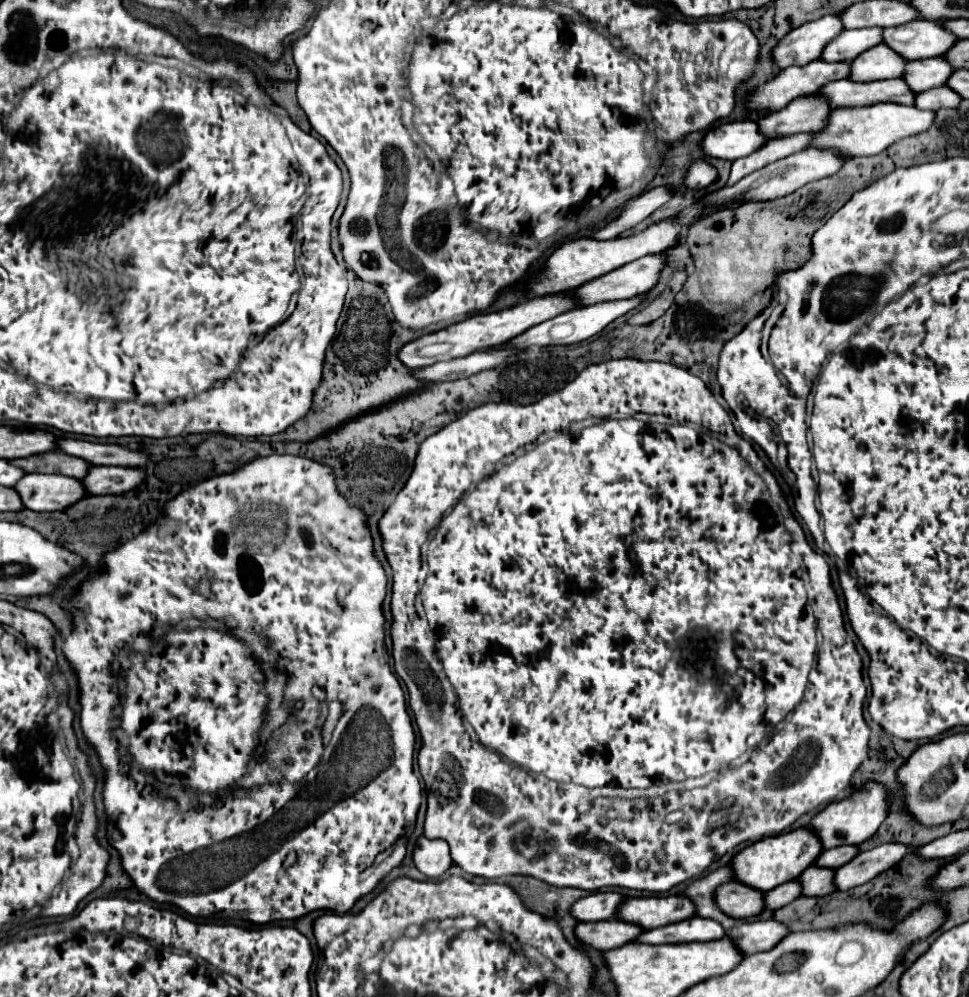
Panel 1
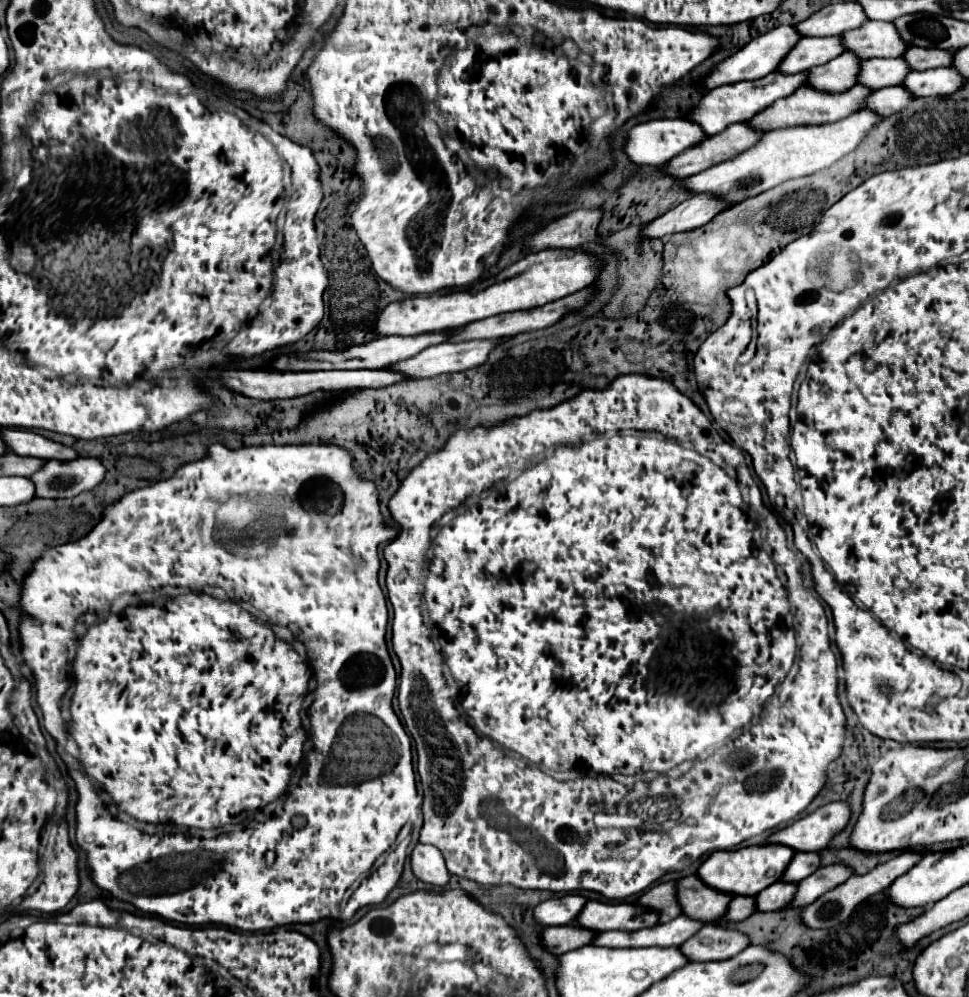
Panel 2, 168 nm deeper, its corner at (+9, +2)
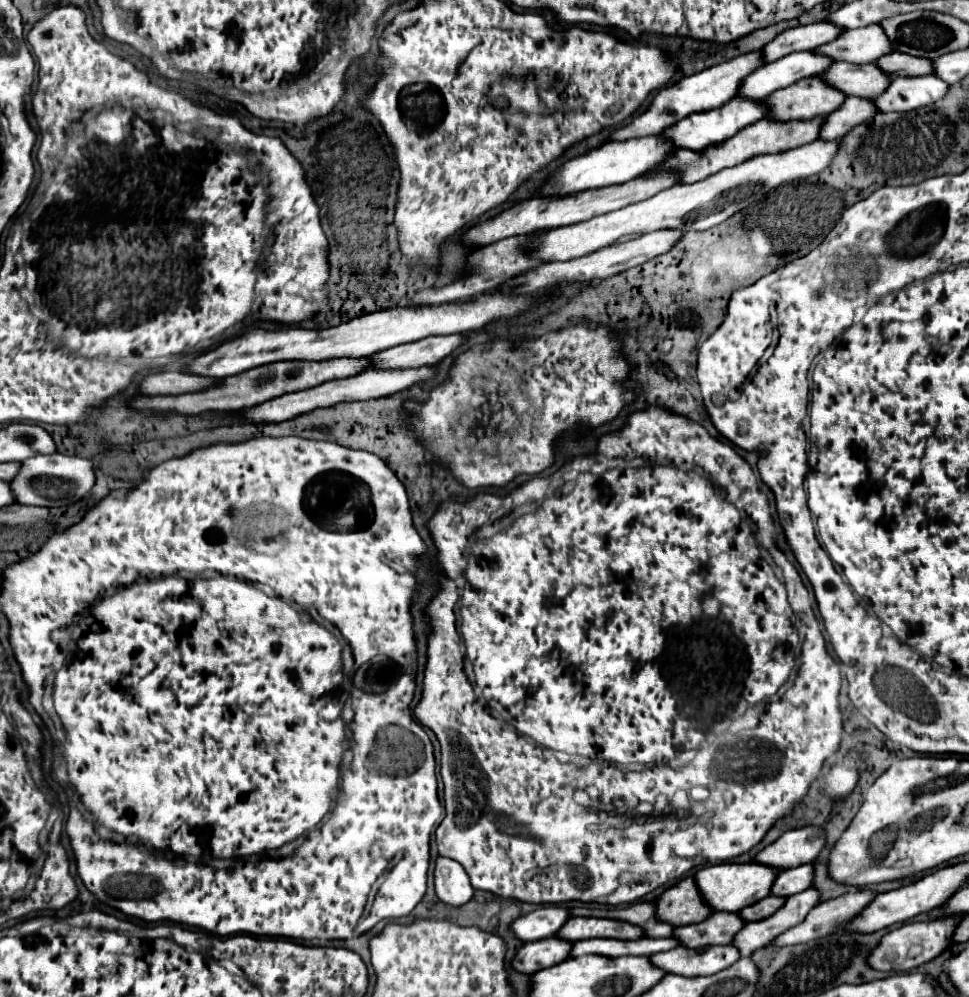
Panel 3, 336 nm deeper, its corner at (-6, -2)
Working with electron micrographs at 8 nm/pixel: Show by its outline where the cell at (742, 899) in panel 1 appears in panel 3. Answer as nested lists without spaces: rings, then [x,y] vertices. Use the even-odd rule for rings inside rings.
[[[692,877],[678,881],[656,899],[656,919],[674,927],[700,923],[710,913]]]

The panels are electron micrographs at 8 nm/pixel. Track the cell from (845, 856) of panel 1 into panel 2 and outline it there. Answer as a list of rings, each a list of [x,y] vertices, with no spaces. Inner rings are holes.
[[[797,853],[791,863],[789,869],[783,873],[783,881],[803,881],[805,877],[809,877],[813,871],[817,871],[817,867],[821,867],[821,859],[819,853]]]

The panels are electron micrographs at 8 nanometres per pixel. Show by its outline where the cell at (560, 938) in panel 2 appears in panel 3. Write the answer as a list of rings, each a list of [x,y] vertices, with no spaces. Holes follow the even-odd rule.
[[[546,937],[532,943],[524,943],[512,959],[512,969],[518,973],[532,975],[540,969],[546,969],[550,965],[564,961],[570,953],[570,947],[572,943],[562,941],[558,937]]]

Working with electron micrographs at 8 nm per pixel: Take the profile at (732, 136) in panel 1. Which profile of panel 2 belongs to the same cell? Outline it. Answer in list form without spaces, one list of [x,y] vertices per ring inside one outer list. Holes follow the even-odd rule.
[[[653,119],[647,123],[641,123],[629,131],[627,139],[627,155],[637,165],[657,165],[663,167],[667,161],[683,153],[685,149],[691,149],[693,145],[699,145],[707,139],[707,133],[703,133],[701,125],[687,121],[687,119]]]

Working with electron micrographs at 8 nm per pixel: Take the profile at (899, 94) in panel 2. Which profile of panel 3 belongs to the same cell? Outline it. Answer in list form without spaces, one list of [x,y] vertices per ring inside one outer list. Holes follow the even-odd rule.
[[[846,97],[840,109],[828,115],[828,123],[824,123],[824,129],[820,131],[818,139],[834,141],[836,137],[842,137],[842,133],[848,133],[854,125],[864,123],[874,115],[876,115],[876,107],[872,101],[860,97]]]

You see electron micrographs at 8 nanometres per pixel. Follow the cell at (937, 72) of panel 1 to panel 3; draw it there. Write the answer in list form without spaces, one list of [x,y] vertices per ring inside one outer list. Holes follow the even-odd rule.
[[[844,61],[832,63],[830,69],[820,73],[820,79],[848,97],[866,97],[866,99],[876,97],[890,83],[890,77],[880,69],[876,69],[876,65],[854,65]]]

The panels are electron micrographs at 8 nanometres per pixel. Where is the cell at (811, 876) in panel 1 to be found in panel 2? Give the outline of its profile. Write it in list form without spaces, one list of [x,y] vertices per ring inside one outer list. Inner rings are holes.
[[[777,881],[765,891],[757,893],[757,911],[777,911],[787,907],[797,893],[797,883]]]

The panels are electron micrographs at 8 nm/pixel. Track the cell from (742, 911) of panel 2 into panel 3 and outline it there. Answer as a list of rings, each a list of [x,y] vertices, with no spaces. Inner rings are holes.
[[[712,913],[708,919],[676,927],[672,937],[680,937],[684,941],[684,947],[688,949],[700,949],[704,945],[730,945],[734,935],[744,927],[744,921],[738,917],[738,913]]]

